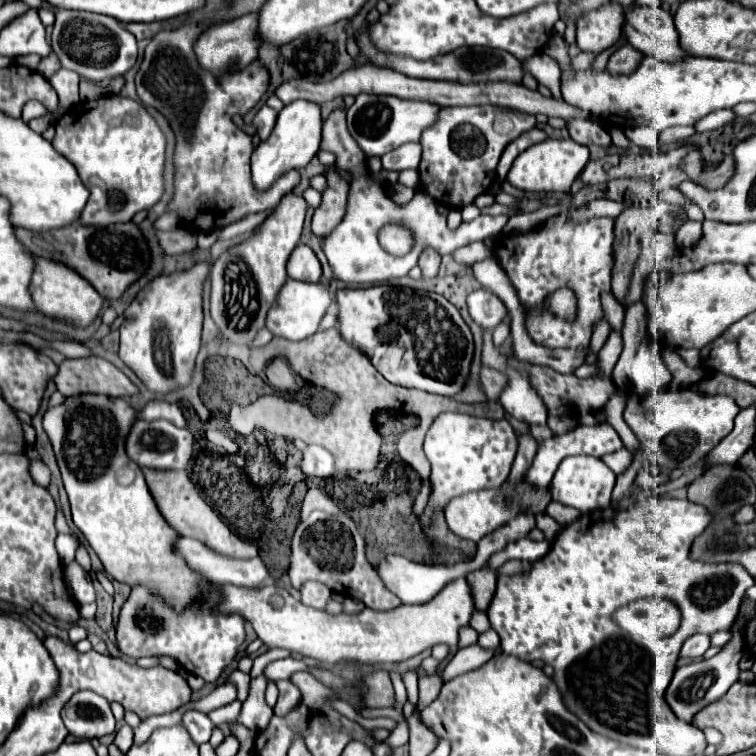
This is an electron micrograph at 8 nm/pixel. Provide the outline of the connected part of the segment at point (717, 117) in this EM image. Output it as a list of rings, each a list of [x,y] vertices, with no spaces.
[[[716,110],[716,112],[712,112],[712,114],[704,116],[704,118],[700,118],[700,122],[696,122],[694,130],[696,130],[696,132],[714,130],[714,128],[718,128],[718,126],[722,126],[722,124],[730,122],[732,118],[734,118],[732,110]]]

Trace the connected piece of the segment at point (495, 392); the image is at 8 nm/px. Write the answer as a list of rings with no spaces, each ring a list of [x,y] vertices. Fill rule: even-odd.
[[[482,368],[480,382],[482,382],[482,390],[484,390],[484,394],[486,394],[490,400],[498,400],[502,388],[506,386],[506,376],[500,374],[500,372],[496,372],[496,370]]]

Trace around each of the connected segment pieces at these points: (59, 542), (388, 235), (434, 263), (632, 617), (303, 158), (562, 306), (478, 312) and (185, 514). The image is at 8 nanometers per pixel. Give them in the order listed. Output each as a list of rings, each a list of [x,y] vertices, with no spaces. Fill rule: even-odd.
[[[58,534],[58,538],[56,538],[56,550],[60,554],[60,560],[62,560],[64,568],[74,560],[76,548],[78,548],[78,540],[74,536],[70,536],[70,534]]]
[[[384,226],[378,236],[384,250],[394,256],[402,256],[412,248],[412,236],[402,226]]]
[[[424,248],[424,252],[420,254],[420,260],[418,260],[418,266],[422,268],[424,278],[436,276],[438,266],[440,266],[440,254],[434,248]]]
[[[646,598],[620,608],[614,620],[630,634],[644,638],[650,636],[672,636],[674,628],[680,626],[680,610],[674,602],[662,598]]]
[[[292,102],[292,104],[284,106],[278,114],[272,134],[252,154],[252,184],[254,184],[254,188],[258,192],[264,192],[282,174],[308,166],[310,160],[320,150],[320,140],[322,140],[320,106],[316,106],[312,102]]]
[[[558,290],[546,302],[548,310],[554,310],[562,318],[572,318],[576,314],[576,298],[570,290]]]
[[[484,288],[468,294],[466,302],[468,302],[468,310],[470,310],[472,320],[486,330],[496,328],[506,316],[504,304],[492,292],[488,292]]]
[[[142,468],[142,470],[144,470],[150,494],[152,494],[160,514],[180,536],[196,538],[196,540],[204,542],[210,550],[216,550],[218,554],[224,554],[228,558],[244,558],[244,560],[256,558],[256,546],[240,540],[234,532],[230,532],[230,528],[218,518],[218,512],[205,501],[198,486],[191,480],[187,472],[150,470],[150,468]]]

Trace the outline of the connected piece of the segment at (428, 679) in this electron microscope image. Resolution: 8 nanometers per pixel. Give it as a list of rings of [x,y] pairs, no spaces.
[[[420,676],[418,678],[418,686],[420,686],[420,700],[416,710],[424,710],[432,700],[438,698],[440,686],[442,686],[442,678],[440,676]]]

